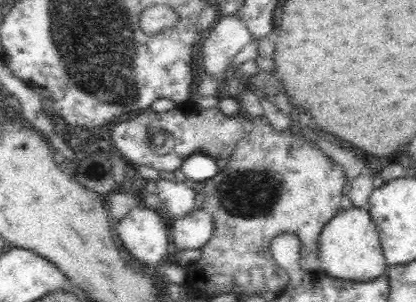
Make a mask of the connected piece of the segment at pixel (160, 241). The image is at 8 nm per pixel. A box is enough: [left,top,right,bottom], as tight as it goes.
[115,206,171,269]

